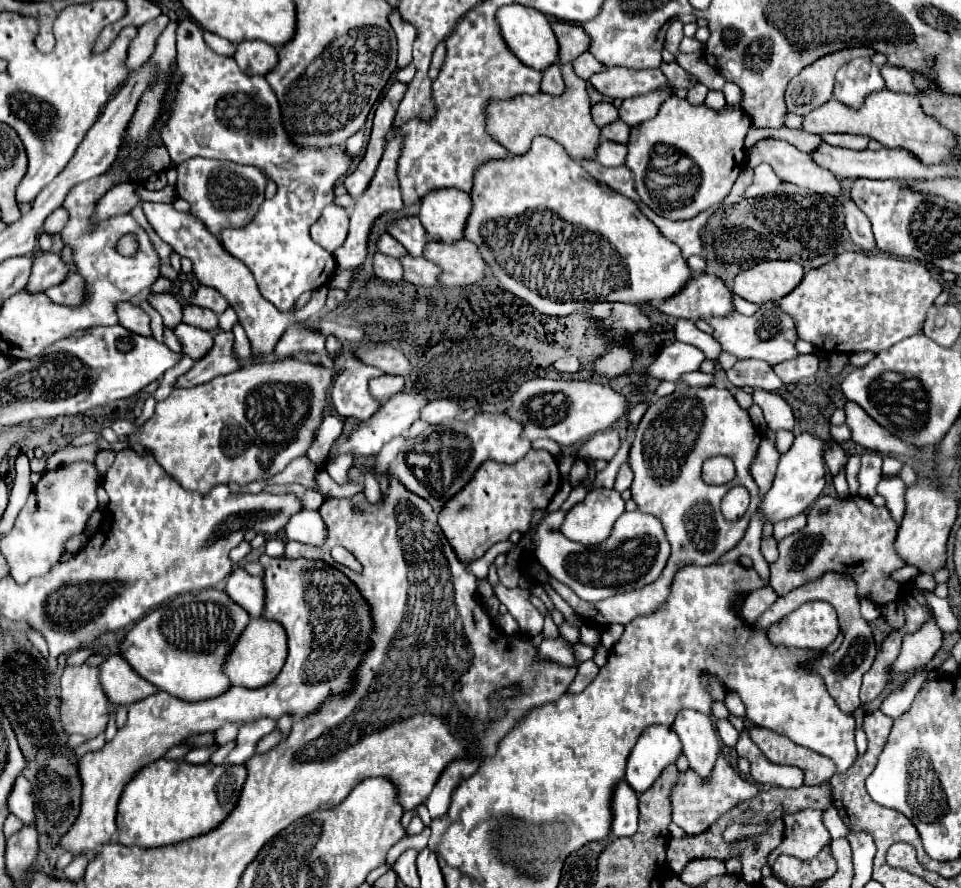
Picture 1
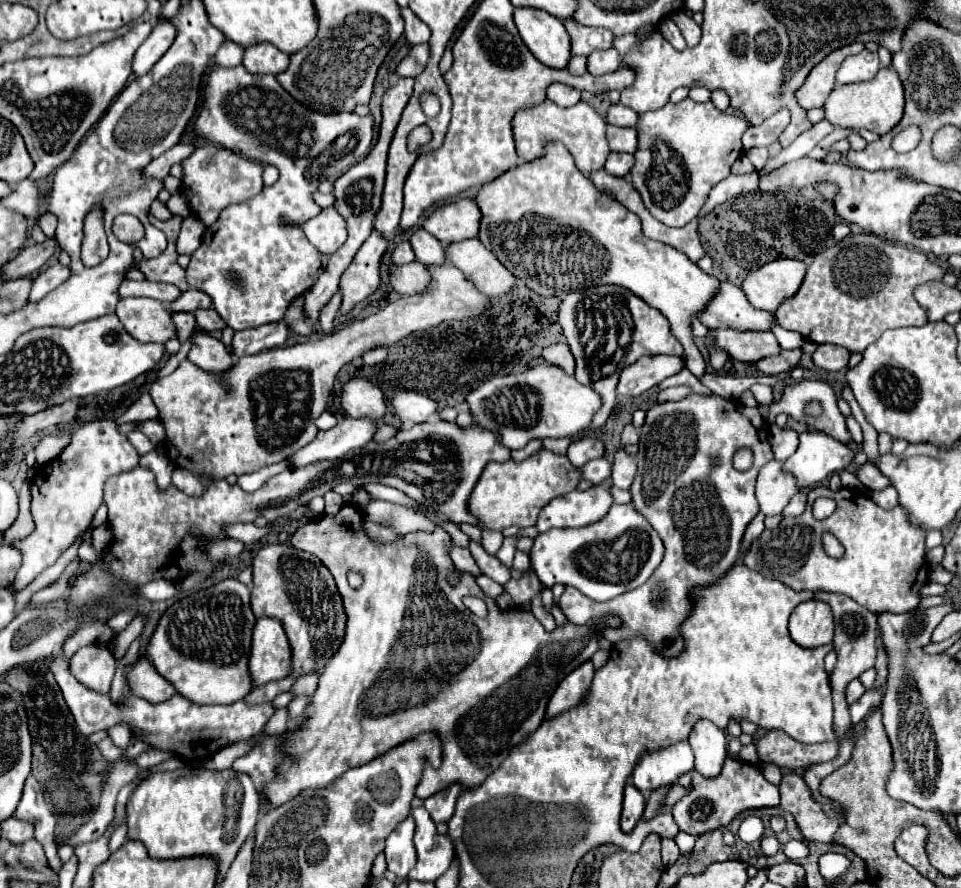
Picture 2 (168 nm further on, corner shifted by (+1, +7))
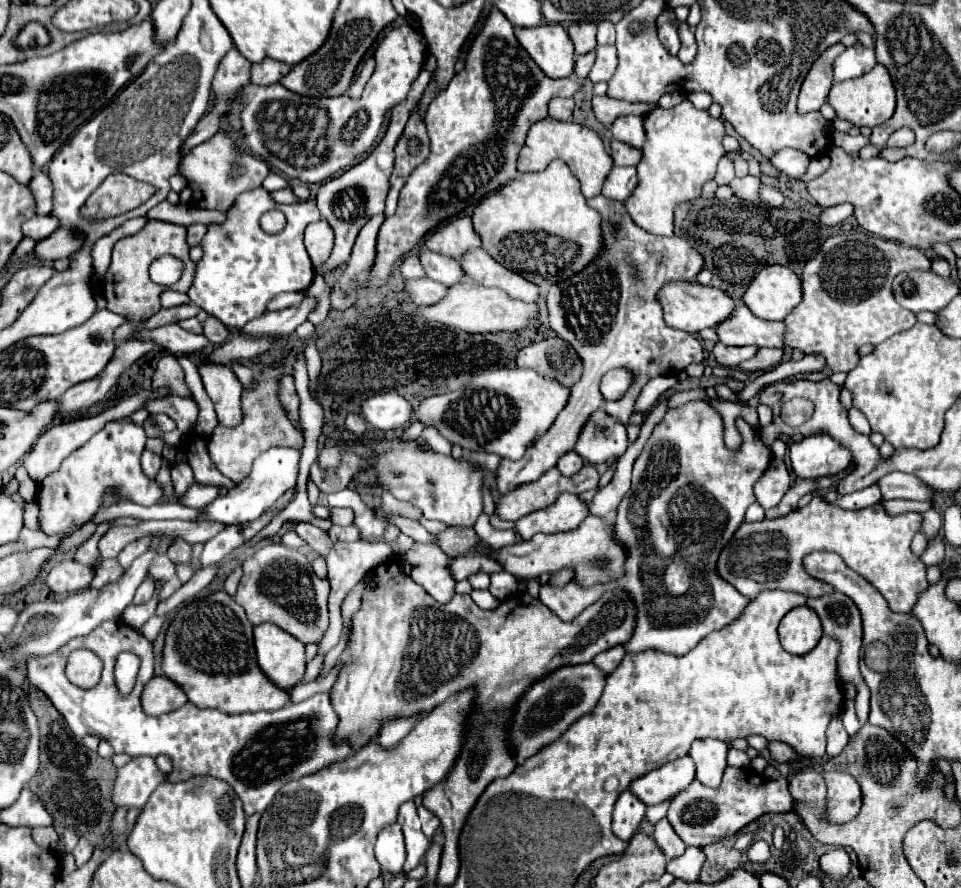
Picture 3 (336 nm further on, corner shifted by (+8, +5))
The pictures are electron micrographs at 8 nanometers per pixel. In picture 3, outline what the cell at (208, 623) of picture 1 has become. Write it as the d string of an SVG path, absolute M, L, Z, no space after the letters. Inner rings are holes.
M226 591L192 599L190 605L178 609L166 629L162 671L186 693L188 701L200 709L210 707L238 715L248 711L276 711L290 703L290 695L260 671L254 655L252 623Z

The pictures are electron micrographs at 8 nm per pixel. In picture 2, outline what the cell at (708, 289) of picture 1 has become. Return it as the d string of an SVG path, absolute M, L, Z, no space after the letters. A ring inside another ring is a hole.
M721 283L719 293L709 307L699 313L699 319L709 329L737 329L737 331L771 331L775 317L767 311L757 311L745 297L743 289Z

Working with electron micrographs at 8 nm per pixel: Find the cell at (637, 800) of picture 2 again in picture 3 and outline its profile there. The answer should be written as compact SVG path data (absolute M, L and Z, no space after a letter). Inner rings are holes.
M626 789L614 805L614 817L612 817L614 835L620 837L622 841L628 841L638 831L644 813L646 805L632 791Z

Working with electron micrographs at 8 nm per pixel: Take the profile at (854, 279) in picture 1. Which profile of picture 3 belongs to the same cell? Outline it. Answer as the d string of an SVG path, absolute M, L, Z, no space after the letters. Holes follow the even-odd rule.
M854 227L848 233L832 235L824 241L822 249L816 257L812 257L804 265L802 273L802 291L804 297L798 307L792 309L792 313L784 319L786 331L784 331L784 343L788 347L798 347L804 353L822 353L826 357L828 367L832 373L848 373L858 363L858 347L862 345L878 345L884 339L888 339L894 333L900 333L904 329L910 329L916 325L916 315L912 311L906 311L898 307L894 293L892 293L892 281L900 271L928 271L930 259L916 247L908 247L896 241L886 241L882 237L870 235L864 229Z

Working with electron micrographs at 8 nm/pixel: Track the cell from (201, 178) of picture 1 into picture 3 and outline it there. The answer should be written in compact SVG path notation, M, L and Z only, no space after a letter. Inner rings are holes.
M216 133L214 139L200 143L180 161L180 175L186 177L188 187L194 193L192 201L196 201L196 207L214 209L214 211L226 211L240 193L262 187L262 181L268 173L270 167L266 161L240 151L232 143L232 139L228 139L222 133Z

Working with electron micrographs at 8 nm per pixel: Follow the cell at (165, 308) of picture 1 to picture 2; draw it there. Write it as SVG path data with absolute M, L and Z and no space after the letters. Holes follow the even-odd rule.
M173 313L171 315L179 333L179 341L183 343L195 329L195 315L193 313Z

